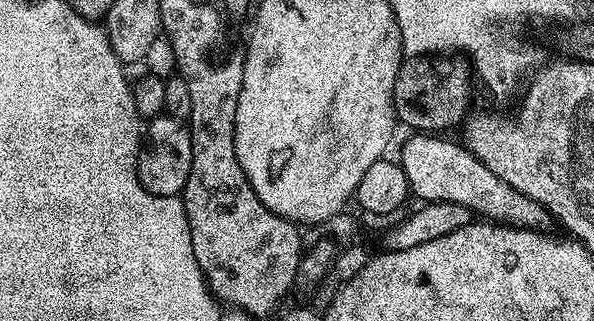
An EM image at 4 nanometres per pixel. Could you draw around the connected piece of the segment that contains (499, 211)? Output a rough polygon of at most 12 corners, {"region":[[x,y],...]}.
{"region":[[410,135],[398,162],[424,203],[454,201],[509,227],[548,210],[463,142]]}

